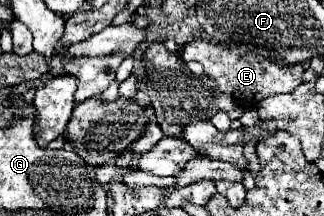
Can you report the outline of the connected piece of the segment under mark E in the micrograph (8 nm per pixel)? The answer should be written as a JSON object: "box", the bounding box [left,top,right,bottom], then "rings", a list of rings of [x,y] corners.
{"box":[180,40,304,108],"rings":[[[194,40],[194,42],[184,44],[180,56],[182,56],[184,62],[198,60],[204,66],[204,72],[212,80],[216,80],[218,90],[232,96],[244,108],[256,108],[262,98],[292,92],[296,86],[302,84],[302,72],[304,72],[302,64],[278,66],[278,64],[274,64],[274,62],[262,58],[262,56],[240,54],[236,50],[226,50],[226,48],[220,48],[218,44],[208,42],[208,40]]]}

